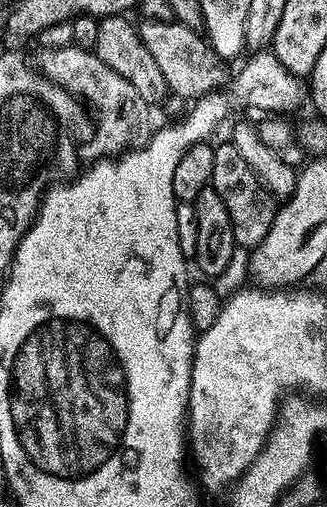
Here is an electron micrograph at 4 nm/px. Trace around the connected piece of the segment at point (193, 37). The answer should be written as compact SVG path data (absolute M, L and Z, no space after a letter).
M143 18L138 23L137 29L145 48L149 48L149 52L153 55L153 61L157 64L161 76L165 76L168 91L174 97L176 94L179 98L194 100L206 94L214 94L228 85L228 63L216 56L215 50L200 31L180 22L162 22L148 18Z

